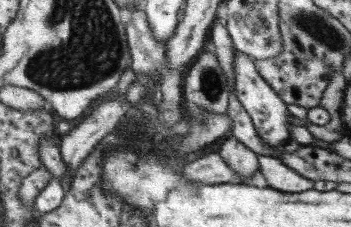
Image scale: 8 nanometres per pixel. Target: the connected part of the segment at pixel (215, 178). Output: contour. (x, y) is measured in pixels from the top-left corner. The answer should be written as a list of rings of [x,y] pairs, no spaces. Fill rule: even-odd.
[[[211,153],[184,166],[185,177],[203,185],[221,185],[243,178],[224,161],[220,153]]]

